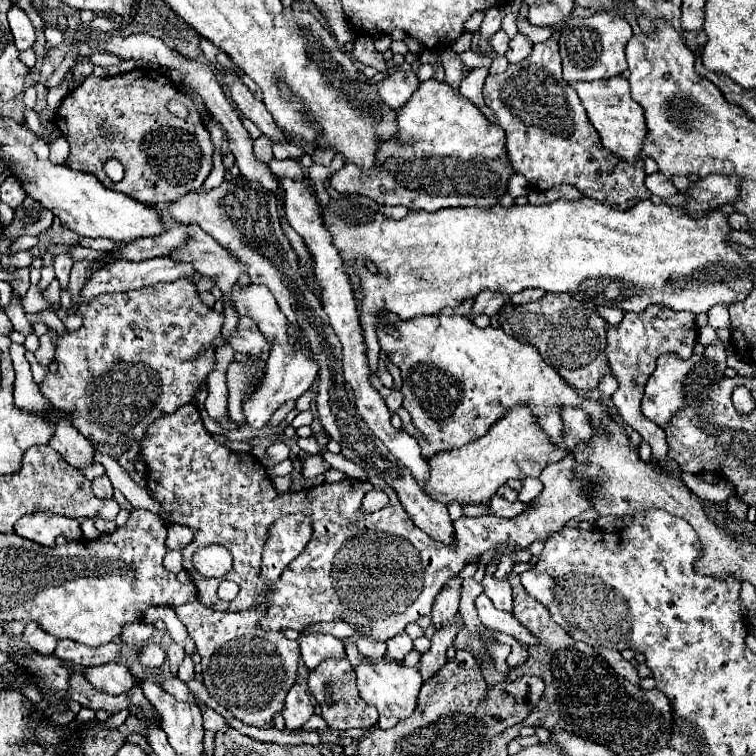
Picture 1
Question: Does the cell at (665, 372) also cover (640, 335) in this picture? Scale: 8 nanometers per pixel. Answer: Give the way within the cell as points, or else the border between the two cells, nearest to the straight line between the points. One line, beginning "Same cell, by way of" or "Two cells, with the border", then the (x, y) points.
Two cells, with the border (641, 404), (646, 383), (650, 375), (655, 371), (658, 359), (661, 356), (670, 354), (680, 359), (685, 359), (690, 358), (693, 354)

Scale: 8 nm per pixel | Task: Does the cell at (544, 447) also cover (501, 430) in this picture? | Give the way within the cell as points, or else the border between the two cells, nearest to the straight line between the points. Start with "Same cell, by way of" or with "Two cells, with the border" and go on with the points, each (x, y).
Same cell, by way of (521, 448)

